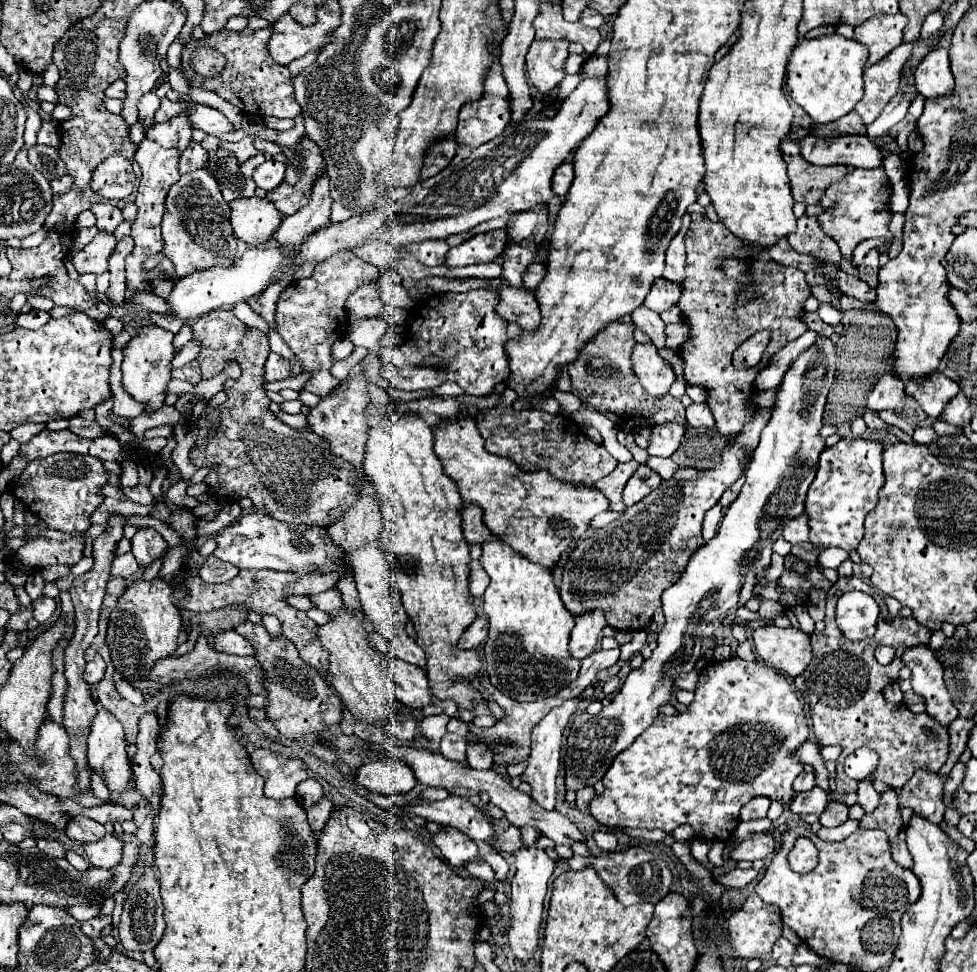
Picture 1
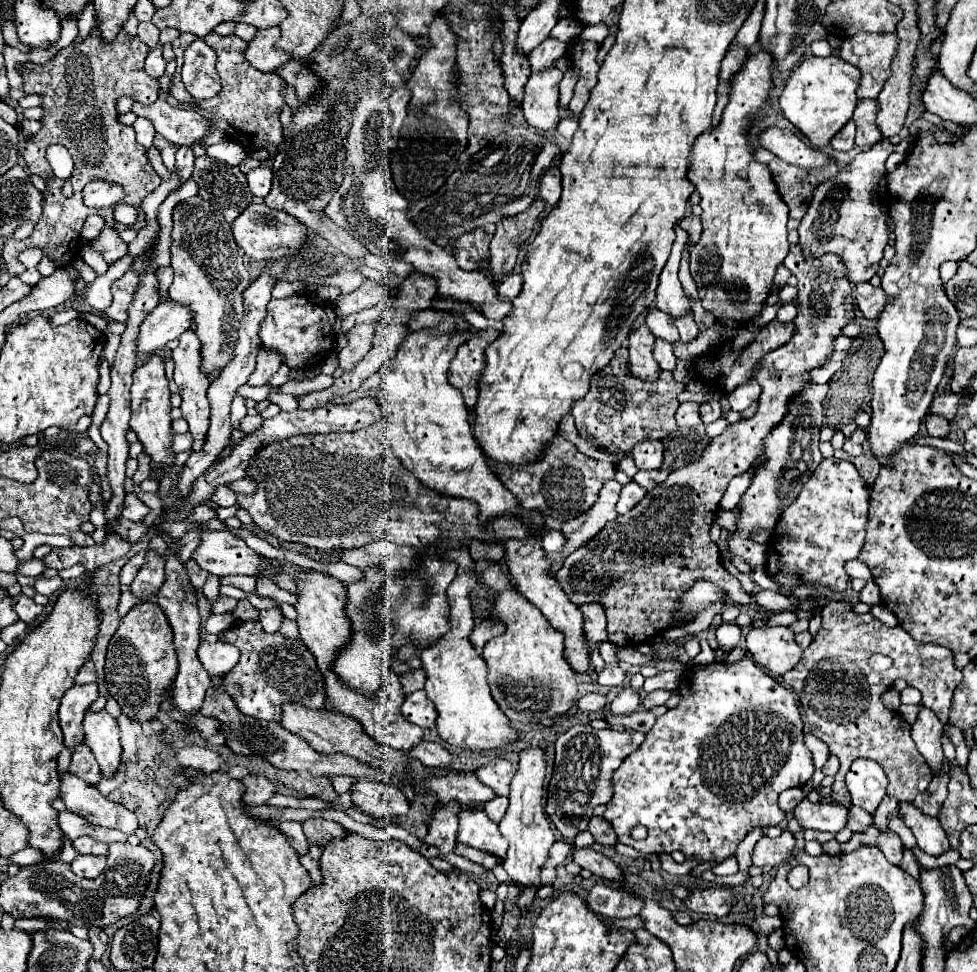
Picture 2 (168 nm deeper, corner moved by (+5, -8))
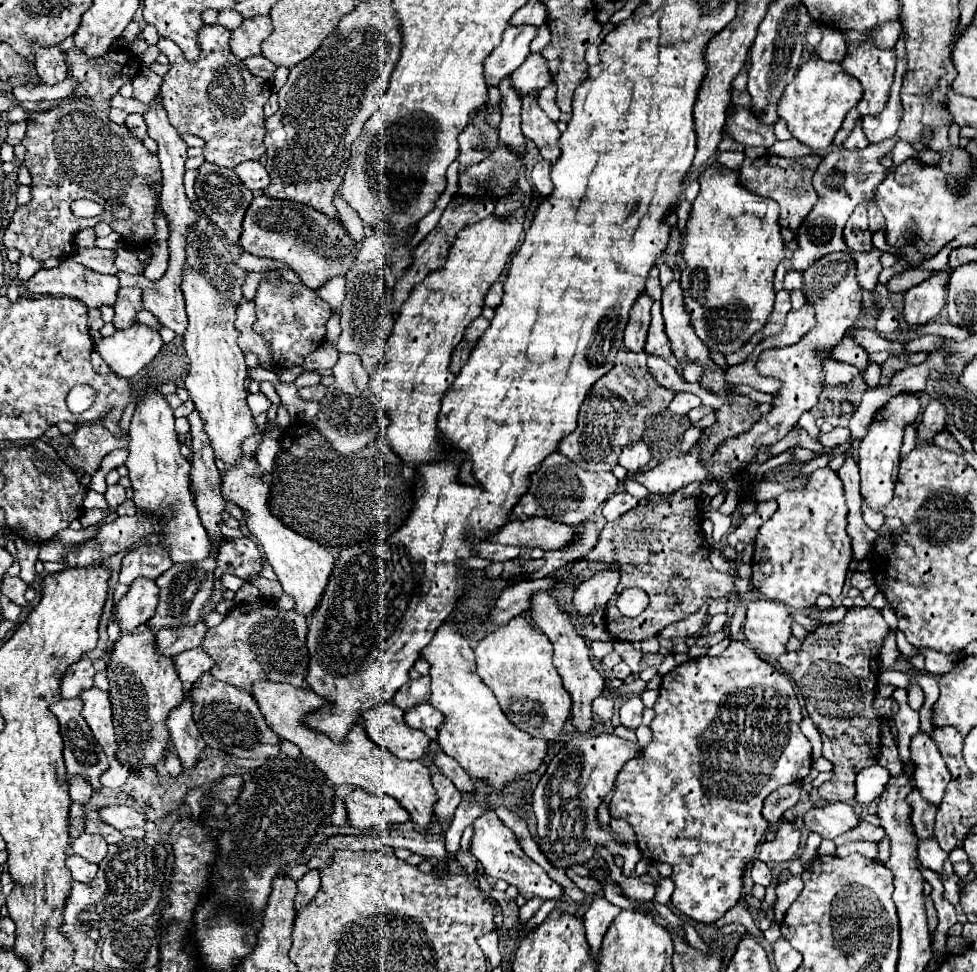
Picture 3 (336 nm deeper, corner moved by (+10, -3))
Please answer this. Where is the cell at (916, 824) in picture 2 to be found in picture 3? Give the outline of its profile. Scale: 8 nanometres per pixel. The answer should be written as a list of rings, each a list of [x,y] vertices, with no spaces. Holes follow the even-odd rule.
[[[921,840],[919,842],[919,862],[933,870],[937,876],[953,876],[953,866],[949,862],[949,854],[939,848],[937,840]]]

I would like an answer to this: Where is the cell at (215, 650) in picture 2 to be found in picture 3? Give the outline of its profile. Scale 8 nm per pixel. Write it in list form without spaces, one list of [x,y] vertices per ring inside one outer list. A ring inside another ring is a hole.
[[[201,648],[185,650],[173,656],[173,662],[175,662],[177,676],[181,678],[183,684],[193,684],[203,672],[209,672],[213,666],[213,658]]]

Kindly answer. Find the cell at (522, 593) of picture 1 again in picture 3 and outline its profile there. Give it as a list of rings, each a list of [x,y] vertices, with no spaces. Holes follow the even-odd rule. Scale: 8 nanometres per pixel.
[[[523,616],[485,636],[475,648],[477,674],[493,690],[503,714],[519,730],[547,742],[559,742],[563,724],[571,716],[571,696],[563,688],[553,666],[553,646],[547,636],[533,628]]]

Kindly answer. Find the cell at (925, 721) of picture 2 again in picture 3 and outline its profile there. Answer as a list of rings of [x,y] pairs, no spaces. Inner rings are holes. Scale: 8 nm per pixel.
[[[919,732],[911,740],[911,758],[915,760],[917,790],[929,804],[939,806],[943,800],[945,786],[951,780],[949,768],[945,766],[939,748],[933,744],[933,740],[927,734]]]

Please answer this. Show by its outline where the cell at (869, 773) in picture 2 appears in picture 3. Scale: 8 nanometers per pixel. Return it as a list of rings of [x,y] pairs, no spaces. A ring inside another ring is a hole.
[[[875,764],[875,766],[861,770],[857,774],[857,782],[855,782],[855,788],[857,788],[855,800],[861,804],[871,804],[875,798],[879,798],[885,784],[889,782],[889,778],[891,778],[889,770],[881,764]]]

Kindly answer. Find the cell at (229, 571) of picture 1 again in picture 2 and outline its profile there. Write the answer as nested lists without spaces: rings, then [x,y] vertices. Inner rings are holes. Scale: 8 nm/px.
[[[234,575],[234,577],[222,577],[220,579],[220,585],[234,585],[234,587],[238,587],[238,589],[242,589],[242,591],[254,591],[256,589],[256,579],[254,577],[238,577],[238,575]]]

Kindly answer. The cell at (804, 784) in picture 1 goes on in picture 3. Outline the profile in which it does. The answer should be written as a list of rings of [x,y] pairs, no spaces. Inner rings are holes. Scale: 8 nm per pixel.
[[[801,782],[797,784],[789,784],[785,788],[779,788],[777,792],[773,792],[769,798],[765,798],[765,806],[763,806],[763,816],[769,824],[777,824],[783,816],[785,810],[793,808],[799,800],[799,792],[801,792]]]

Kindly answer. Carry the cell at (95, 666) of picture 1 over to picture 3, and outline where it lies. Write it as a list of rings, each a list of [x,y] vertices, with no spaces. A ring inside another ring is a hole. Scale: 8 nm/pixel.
[[[71,698],[71,700],[59,700],[51,706],[51,712],[55,714],[57,722],[59,722],[59,732],[63,738],[63,756],[65,756],[65,766],[67,766],[67,774],[71,776],[81,776],[85,778],[91,786],[93,792],[99,792],[101,786],[101,774],[109,768],[109,760],[105,756],[105,752],[101,752],[101,748],[97,748],[93,734],[85,722],[85,718],[81,716],[81,700],[79,698]]]

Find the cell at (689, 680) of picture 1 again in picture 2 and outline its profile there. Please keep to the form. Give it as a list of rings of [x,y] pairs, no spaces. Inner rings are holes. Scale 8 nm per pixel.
[[[656,689],[656,691],[652,691],[652,693],[648,693],[648,695],[644,697],[642,705],[644,705],[646,709],[652,709],[652,707],[656,707],[656,705],[664,705],[664,703],[670,699],[670,695],[672,695],[672,691],[668,691],[668,689]]]

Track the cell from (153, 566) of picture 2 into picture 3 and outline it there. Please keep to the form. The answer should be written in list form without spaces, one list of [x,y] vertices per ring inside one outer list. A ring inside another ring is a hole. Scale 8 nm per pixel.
[[[137,578],[129,592],[115,604],[113,618],[117,620],[123,634],[133,632],[137,626],[145,624],[157,608],[159,588],[149,578]]]

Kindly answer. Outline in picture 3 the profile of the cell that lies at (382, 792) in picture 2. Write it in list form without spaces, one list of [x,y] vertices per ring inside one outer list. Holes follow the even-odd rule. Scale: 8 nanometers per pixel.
[[[361,788],[353,790],[345,798],[347,818],[353,828],[359,830],[385,830],[395,824],[405,824],[409,814],[391,796],[373,796]]]

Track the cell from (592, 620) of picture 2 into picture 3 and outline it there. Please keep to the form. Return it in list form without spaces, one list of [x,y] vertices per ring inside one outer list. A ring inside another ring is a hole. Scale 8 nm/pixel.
[[[607,568],[585,580],[573,594],[573,606],[577,608],[577,612],[589,618],[595,608],[603,608],[615,594],[619,576],[621,574],[617,568]]]

